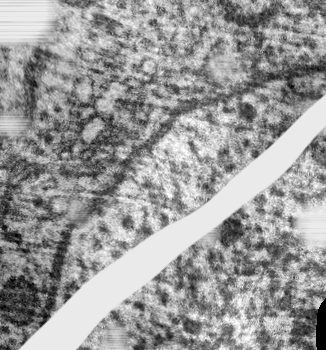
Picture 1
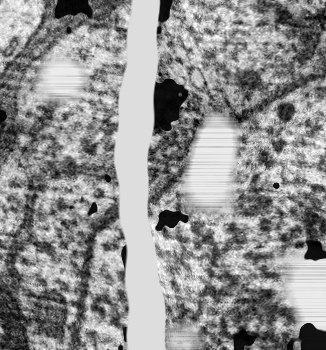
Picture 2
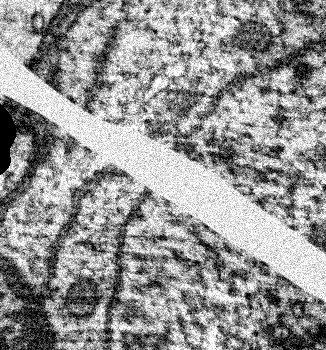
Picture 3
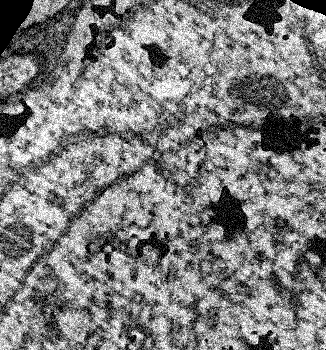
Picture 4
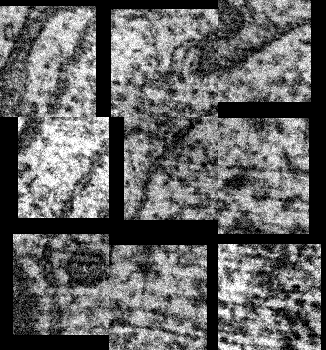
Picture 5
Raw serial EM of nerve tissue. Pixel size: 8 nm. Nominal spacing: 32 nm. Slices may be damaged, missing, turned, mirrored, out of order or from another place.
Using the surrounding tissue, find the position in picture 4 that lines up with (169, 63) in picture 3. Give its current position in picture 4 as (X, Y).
(172, 76)

